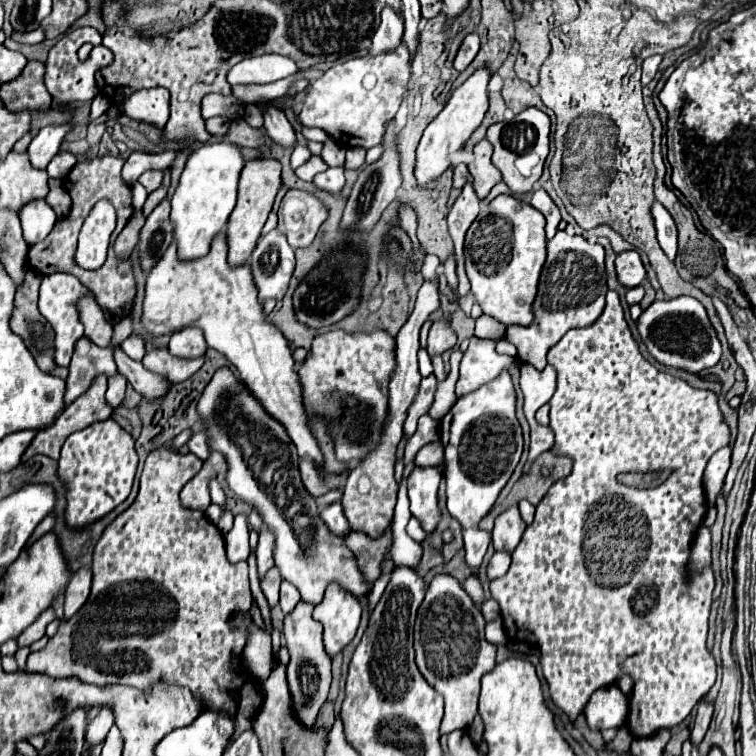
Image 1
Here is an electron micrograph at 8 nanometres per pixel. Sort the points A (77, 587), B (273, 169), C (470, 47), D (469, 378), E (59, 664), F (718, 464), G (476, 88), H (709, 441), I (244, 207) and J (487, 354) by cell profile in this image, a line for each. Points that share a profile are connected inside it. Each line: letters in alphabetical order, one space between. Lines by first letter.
A
B I
C
D J
E
F
G
H

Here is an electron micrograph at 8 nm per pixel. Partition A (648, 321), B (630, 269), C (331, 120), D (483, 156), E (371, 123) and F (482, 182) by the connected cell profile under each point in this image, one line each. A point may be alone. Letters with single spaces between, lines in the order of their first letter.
A
B
C E
D F

